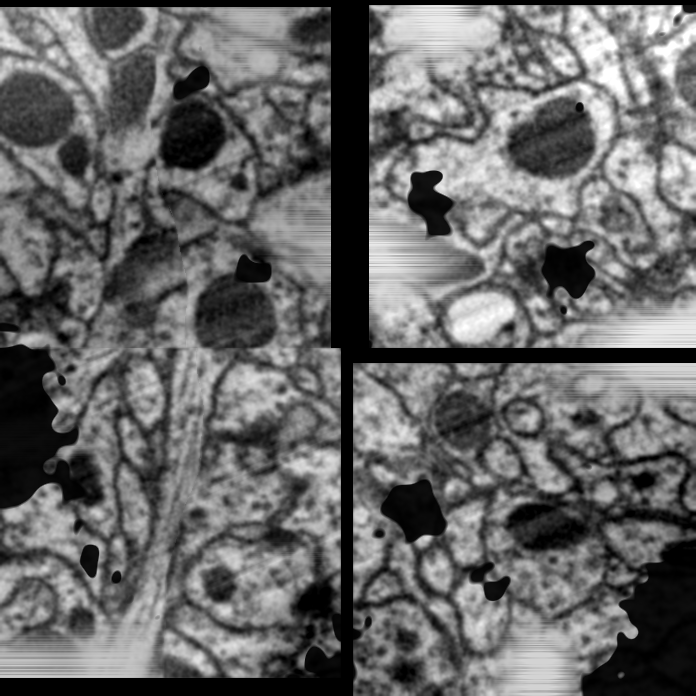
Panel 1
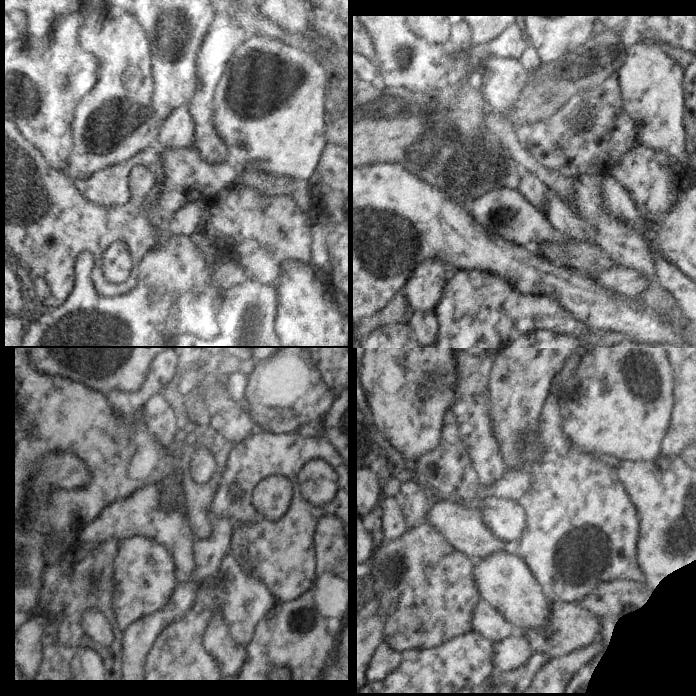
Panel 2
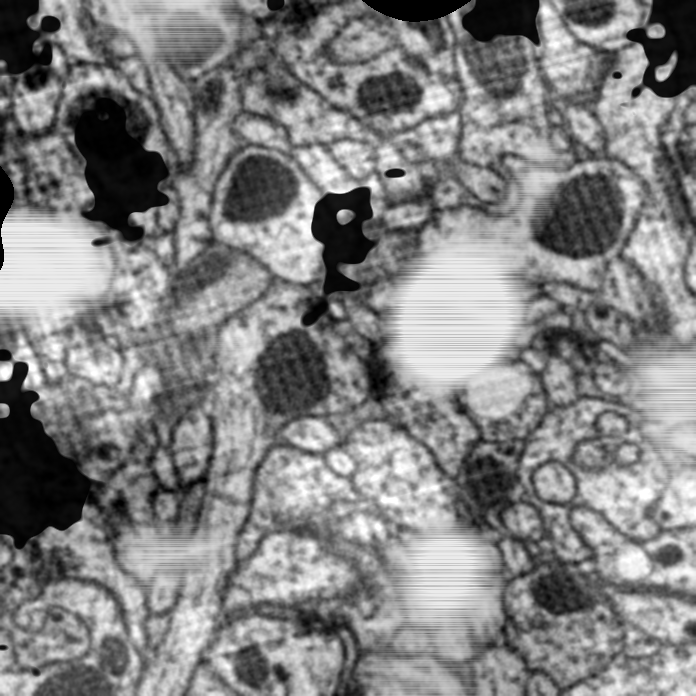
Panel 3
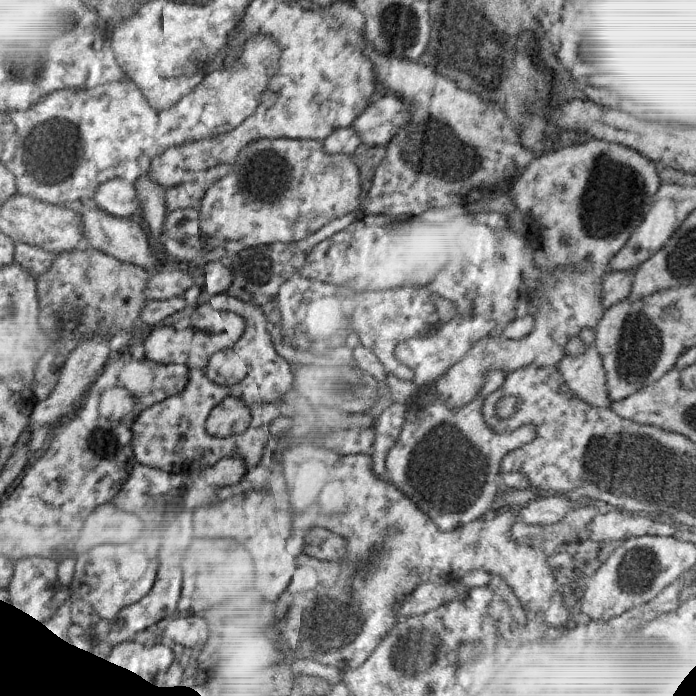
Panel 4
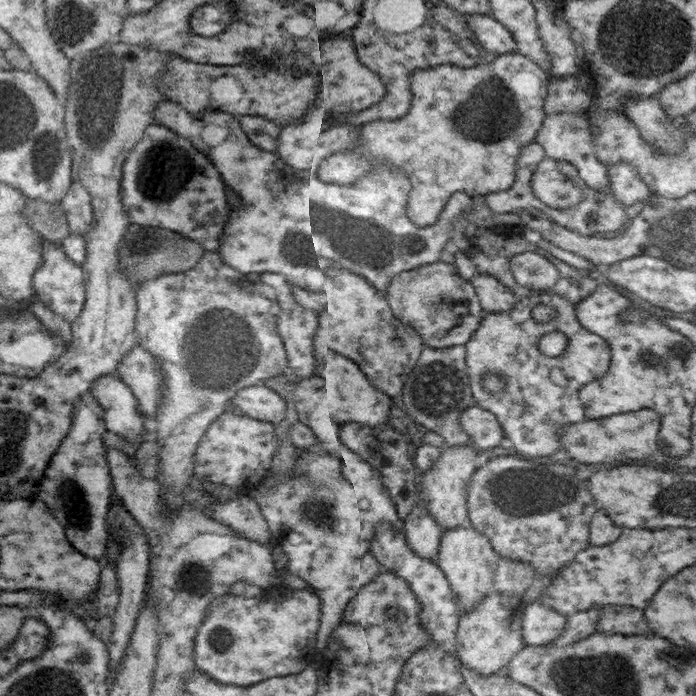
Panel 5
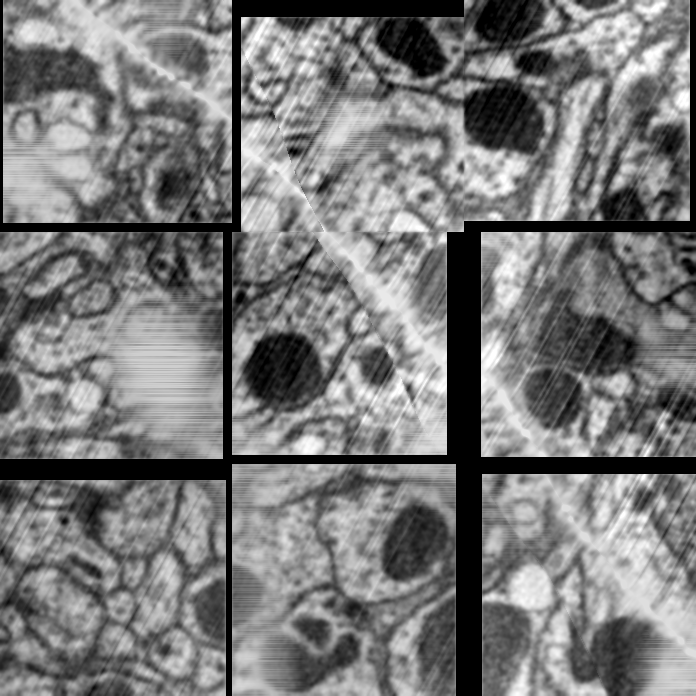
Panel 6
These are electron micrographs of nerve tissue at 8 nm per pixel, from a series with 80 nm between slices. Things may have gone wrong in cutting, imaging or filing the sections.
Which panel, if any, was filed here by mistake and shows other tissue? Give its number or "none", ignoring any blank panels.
none

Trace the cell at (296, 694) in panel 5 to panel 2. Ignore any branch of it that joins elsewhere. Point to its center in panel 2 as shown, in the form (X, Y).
(683, 354)

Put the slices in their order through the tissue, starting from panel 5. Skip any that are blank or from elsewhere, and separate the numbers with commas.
5, 1, 3, 2, 4, 6

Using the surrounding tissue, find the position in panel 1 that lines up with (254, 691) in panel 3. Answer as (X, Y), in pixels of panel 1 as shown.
(225, 608)

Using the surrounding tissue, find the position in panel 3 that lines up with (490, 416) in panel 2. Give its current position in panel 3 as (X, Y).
(379, 572)

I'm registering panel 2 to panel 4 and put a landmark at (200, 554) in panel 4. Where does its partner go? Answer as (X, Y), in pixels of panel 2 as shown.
(161, 584)

